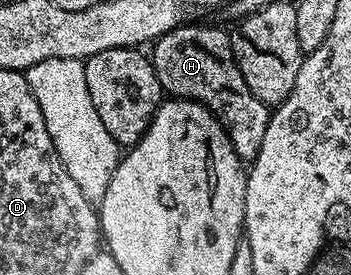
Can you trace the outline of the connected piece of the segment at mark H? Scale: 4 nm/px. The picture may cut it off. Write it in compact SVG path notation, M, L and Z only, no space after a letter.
M183 23L153 41L154 52L151 51L149 57L156 78L163 93L174 98L194 100L209 109L222 123L237 156L249 162L259 152L260 143L264 140L271 109L260 98L256 98L252 90L248 90L248 82L244 82L244 74L240 74L234 58L230 32L213 28L210 24L190 23Z

